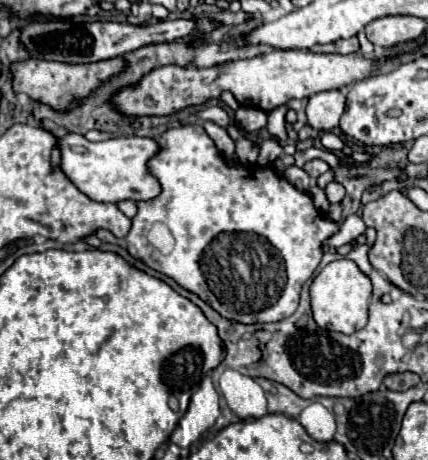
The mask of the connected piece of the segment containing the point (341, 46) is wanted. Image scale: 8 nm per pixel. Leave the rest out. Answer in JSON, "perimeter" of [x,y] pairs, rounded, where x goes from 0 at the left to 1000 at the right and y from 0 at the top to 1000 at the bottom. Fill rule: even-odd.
{"perimeter":[[[822,78],[822,83],[808,83],[808,87],[785,87],[785,91],[771,91],[771,96],[738,96],[729,104],[729,113],[780,113],[780,117],[818,117],[818,113],[836,113],[841,100],[836,100],[836,83]]]}

